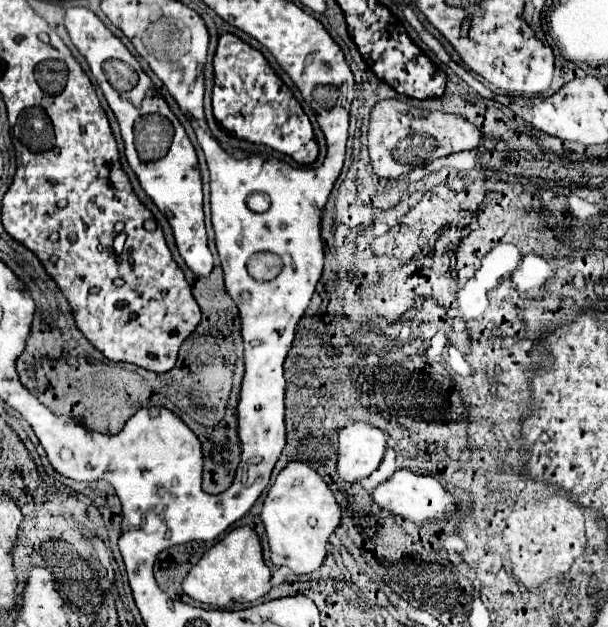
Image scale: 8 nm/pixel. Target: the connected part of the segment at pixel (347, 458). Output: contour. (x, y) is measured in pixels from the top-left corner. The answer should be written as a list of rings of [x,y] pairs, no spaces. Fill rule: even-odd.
[[[351,422],[339,432],[337,472],[343,480],[355,482],[369,476],[381,464],[383,454],[385,434],[367,422]]]

